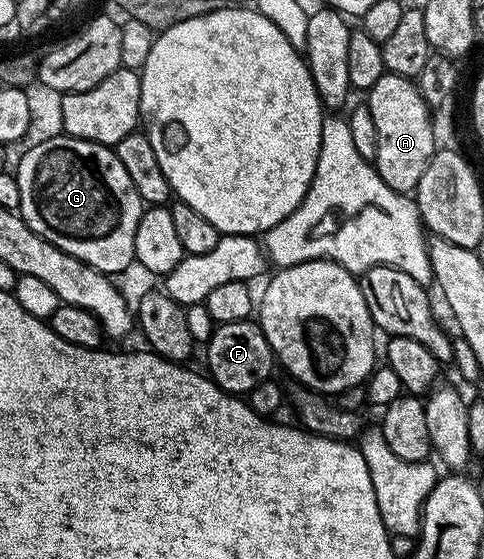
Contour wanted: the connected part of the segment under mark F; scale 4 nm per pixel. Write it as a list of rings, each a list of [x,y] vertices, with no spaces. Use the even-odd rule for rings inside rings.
[[[254,320],[215,325],[214,333],[211,334],[210,341],[205,343],[204,350],[207,366],[205,369],[209,377],[227,394],[249,396],[256,384],[275,373],[274,366],[276,370],[274,349],[268,344],[262,327]]]

